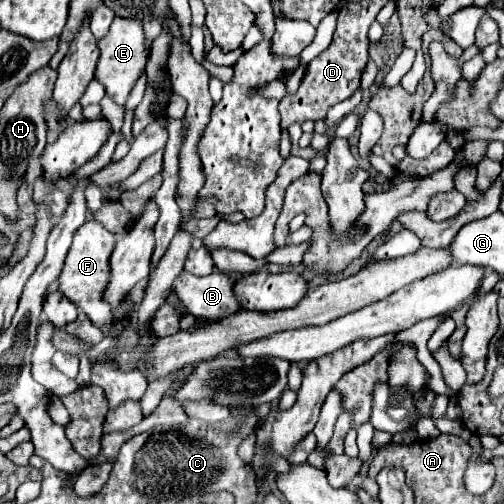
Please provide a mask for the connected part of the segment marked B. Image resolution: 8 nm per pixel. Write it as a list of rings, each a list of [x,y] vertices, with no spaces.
[[[183,270],[181,276],[177,276],[177,282],[173,282],[173,292],[197,318],[219,320],[241,310],[235,300],[233,280],[223,272],[195,276]]]

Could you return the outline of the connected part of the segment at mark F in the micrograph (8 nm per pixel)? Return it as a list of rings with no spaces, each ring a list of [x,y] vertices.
[[[87,220],[73,236],[73,244],[67,252],[67,258],[65,258],[65,266],[61,270],[61,276],[57,278],[59,282],[59,292],[65,294],[77,308],[81,308],[95,326],[103,328],[105,324],[113,324],[117,318],[125,316],[133,302],[125,300],[119,310],[113,314],[111,312],[111,306],[103,300],[103,288],[107,286],[107,280],[109,280],[109,256],[113,252],[113,244],[115,244],[115,236],[105,230],[103,224],[99,224],[97,220]]]

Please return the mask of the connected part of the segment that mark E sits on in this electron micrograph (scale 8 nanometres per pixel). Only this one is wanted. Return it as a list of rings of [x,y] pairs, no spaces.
[[[115,18],[109,28],[109,34],[105,38],[101,38],[97,42],[97,46],[99,46],[99,62],[97,62],[97,70],[95,70],[95,80],[99,80],[105,86],[107,96],[113,98],[115,104],[123,106],[133,88],[133,82],[141,76],[141,72],[145,68],[145,60],[147,60],[143,26],[141,26],[141,22],[135,22],[135,20]]]

